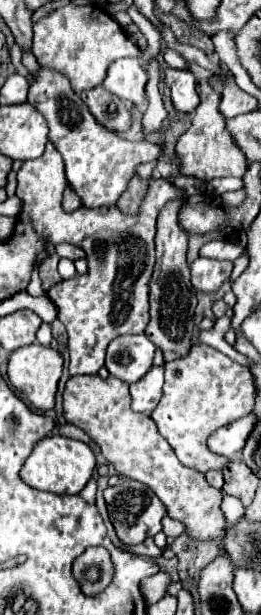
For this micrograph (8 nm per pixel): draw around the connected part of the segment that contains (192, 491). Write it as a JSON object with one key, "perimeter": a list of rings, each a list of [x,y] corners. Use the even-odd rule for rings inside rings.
{"perimeter":[[[73,376],[63,392],[65,420],[85,430],[101,448],[117,474],[147,484],[165,504],[167,514],[187,526],[187,534],[195,540],[219,542],[225,534],[227,520],[221,514],[221,490],[207,484],[205,476],[179,462],[169,442],[159,434],[155,422],[147,414],[137,414],[129,406],[129,384],[113,378]]]}

